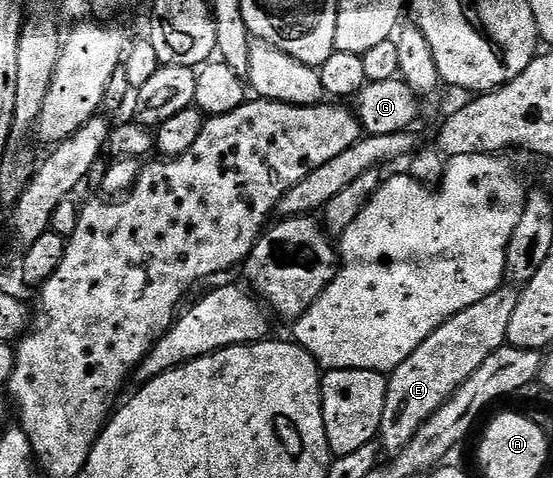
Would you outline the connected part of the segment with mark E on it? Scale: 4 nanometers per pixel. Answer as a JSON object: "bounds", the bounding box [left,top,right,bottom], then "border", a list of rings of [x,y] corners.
{"bounds":[378,287,519,455],"border":[[[501,287],[486,295],[486,299],[478,299],[474,307],[466,307],[466,311],[458,311],[458,315],[444,321],[438,331],[431,333],[397,369],[392,370],[378,438],[387,452],[389,449],[389,454],[395,455],[404,449],[417,431],[455,395],[458,387],[462,387],[494,351],[506,344],[510,319],[519,298],[519,288]]]}

